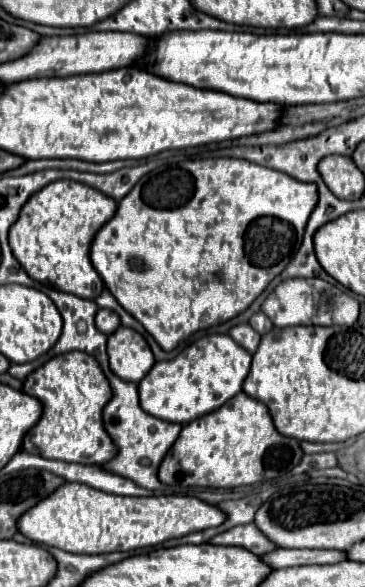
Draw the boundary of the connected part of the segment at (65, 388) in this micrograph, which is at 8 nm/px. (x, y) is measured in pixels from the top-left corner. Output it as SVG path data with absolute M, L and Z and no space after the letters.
M66 352L54 356L24 380L22 390L38 398L44 406L40 420L22 440L22 448L28 454L96 466L102 466L116 456L114 442L102 426L102 408L112 398L112 390L94 356L86 352Z

